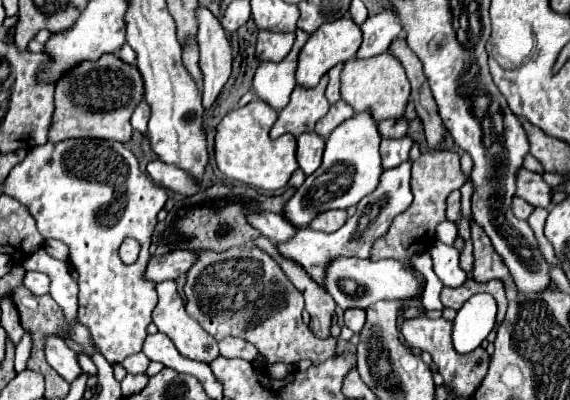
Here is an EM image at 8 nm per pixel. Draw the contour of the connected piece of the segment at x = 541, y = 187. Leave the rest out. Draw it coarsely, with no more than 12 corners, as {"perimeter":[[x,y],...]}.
{"perimeter":[[520,170],[516,196],[538,208],[552,202],[552,186],[540,174]]}

